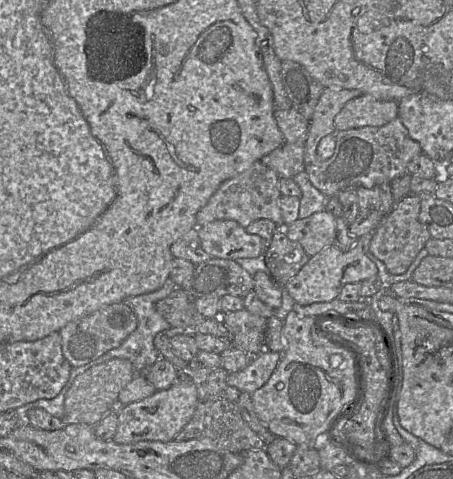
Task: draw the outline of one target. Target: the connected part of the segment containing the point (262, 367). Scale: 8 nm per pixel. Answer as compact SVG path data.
M263 350L258 355L253 356L244 369L229 373L226 382L240 392L248 392L252 395L254 391L268 381L280 359L281 354L279 352Z

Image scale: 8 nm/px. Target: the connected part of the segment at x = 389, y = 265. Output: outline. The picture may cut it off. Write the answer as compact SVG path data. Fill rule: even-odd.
M410 193L395 203L394 208L387 214L372 233L369 244L370 252L382 261L388 272L394 275L407 271L421 249L431 238L427 227L419 222L421 199L419 195Z

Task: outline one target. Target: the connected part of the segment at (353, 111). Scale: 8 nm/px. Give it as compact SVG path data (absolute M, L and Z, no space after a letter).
M362 94L349 100L334 118L336 131L366 126L380 127L398 117L398 103Z

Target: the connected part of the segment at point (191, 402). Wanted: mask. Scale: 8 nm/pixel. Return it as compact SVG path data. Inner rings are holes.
M176 380L166 390L156 390L145 399L116 408L118 428L113 441L118 444L132 444L140 441L169 442L192 419L198 402L197 388L192 382Z

